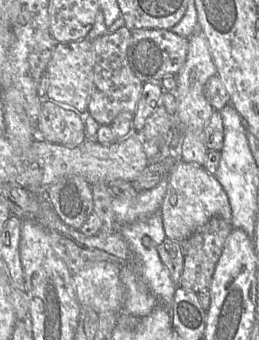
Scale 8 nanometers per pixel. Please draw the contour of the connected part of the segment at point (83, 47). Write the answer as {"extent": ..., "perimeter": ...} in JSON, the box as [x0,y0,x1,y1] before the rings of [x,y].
{"extent":[46,39,93,115],"perimeter":[[[88,39],[57,43],[47,64],[48,77],[46,97],[49,100],[74,109],[84,115],[92,87],[93,50]]]}

